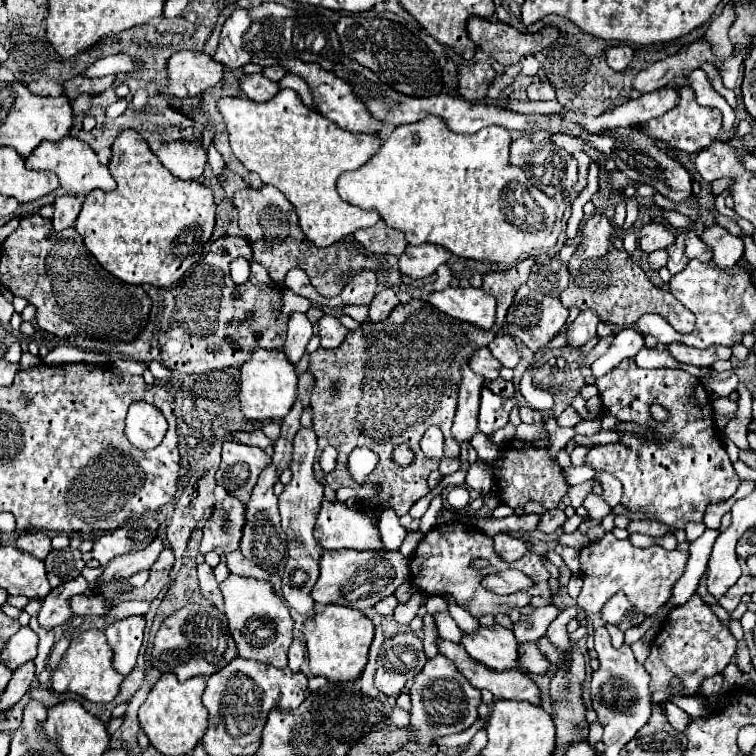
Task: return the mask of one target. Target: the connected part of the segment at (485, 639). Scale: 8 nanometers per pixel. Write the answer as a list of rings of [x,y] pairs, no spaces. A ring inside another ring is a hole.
[[[495,625],[491,629],[481,627],[475,633],[465,633],[461,643],[473,659],[485,667],[491,667],[493,671],[517,669],[519,643],[515,635],[501,625]]]

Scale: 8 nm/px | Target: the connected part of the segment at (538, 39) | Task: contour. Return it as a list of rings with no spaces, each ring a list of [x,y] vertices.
[[[471,17],[467,23],[467,31],[469,37],[477,43],[477,47],[481,47],[489,57],[497,59],[501,65],[513,65],[523,55],[533,55],[559,37],[557,27],[551,25],[543,27],[537,33],[521,33],[519,29],[507,23],[481,17]]]

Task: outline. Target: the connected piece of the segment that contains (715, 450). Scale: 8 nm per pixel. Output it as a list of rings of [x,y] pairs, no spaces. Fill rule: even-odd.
[[[623,359],[617,367],[613,367],[609,373],[599,377],[595,385],[599,389],[599,397],[601,397],[601,405],[605,413],[615,415],[617,425],[637,423],[655,433],[655,439],[647,439],[647,437],[637,435],[635,431],[619,431],[621,441],[607,443],[607,445],[595,445],[589,451],[589,459],[595,467],[615,475],[623,483],[621,505],[627,507],[631,513],[645,513],[647,521],[659,521],[659,523],[671,525],[671,531],[681,531],[691,521],[701,523],[705,509],[709,505],[723,503],[737,491],[741,479],[737,477],[733,463],[723,447],[723,441],[717,435],[715,421],[713,421],[713,409],[709,405],[711,401],[707,397],[703,383],[697,377],[681,369],[641,369],[635,365],[633,359]],[[653,403],[659,403],[669,411],[671,417],[665,425],[659,425],[651,419],[649,407]]]

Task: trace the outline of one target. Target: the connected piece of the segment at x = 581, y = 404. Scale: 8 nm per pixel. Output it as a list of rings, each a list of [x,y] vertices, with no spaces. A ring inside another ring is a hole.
[[[576,395],[572,399],[570,406],[574,408],[583,419],[587,419],[587,420],[599,419],[598,416],[591,415],[587,411],[586,401],[580,395]]]

